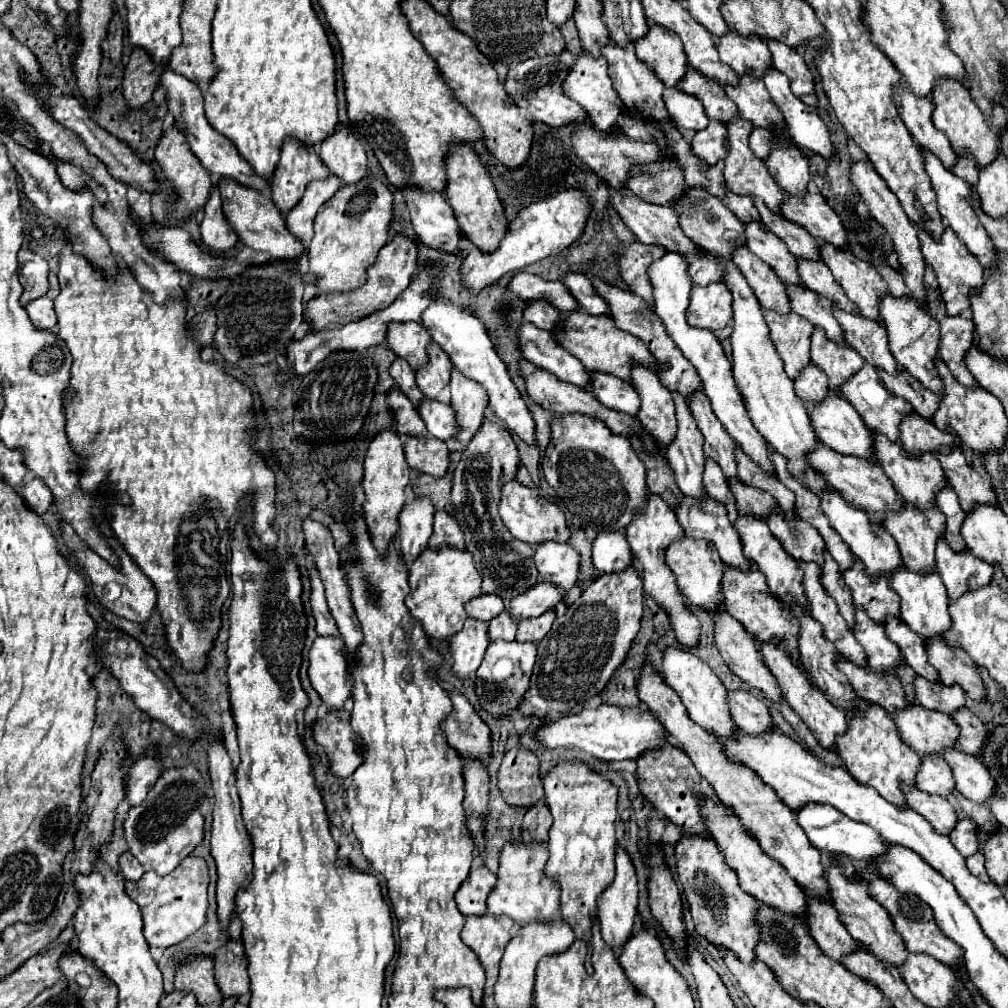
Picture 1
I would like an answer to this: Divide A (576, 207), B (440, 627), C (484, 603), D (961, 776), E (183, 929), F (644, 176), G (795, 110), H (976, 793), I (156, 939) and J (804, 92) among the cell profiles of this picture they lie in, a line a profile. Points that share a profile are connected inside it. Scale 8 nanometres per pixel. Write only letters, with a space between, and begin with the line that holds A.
A
B
C
D H
E I
F
G
J

